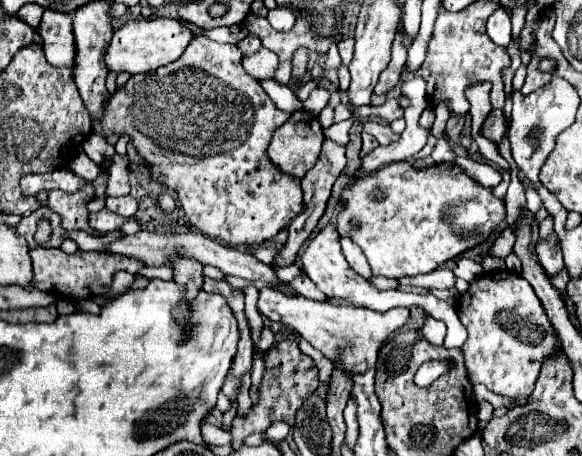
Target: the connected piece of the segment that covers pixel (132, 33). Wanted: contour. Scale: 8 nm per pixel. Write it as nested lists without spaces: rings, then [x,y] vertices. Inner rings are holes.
[[[170,18],[130,20],[112,34],[112,38],[106,46],[104,62],[106,62],[106,68],[116,74],[152,72],[152,70],[176,60],[184,52],[184,48],[190,44],[190,40],[192,40],[192,32],[178,20],[170,20]]]

